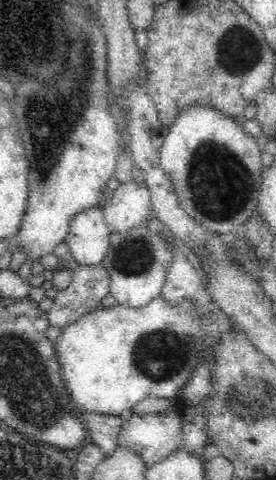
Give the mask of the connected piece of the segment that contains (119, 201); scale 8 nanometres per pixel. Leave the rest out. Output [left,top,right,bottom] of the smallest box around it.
[103,181,151,233]

